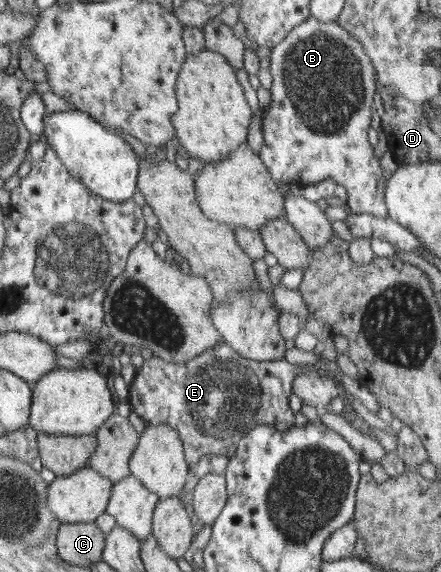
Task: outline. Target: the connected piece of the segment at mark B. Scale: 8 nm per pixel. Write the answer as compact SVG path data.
M309 17L305 22L296 26L279 45L274 46L271 54L270 67L273 77L272 88L269 90L272 100L263 108L262 114L262 133L263 143L259 151L260 157L270 170L270 174L274 177L277 184L294 184L297 182L302 185L320 184L323 180L334 181L342 185L348 191L348 210L356 214L372 214L379 217L386 216L386 204L383 204L383 168L381 162L375 156L375 151L371 142L369 142L369 128L371 128L371 118L375 114L375 95L378 88L378 73L371 58L367 55L365 48L361 45L351 32L347 32L346 28L340 25L338 21L321 22L317 18Z

